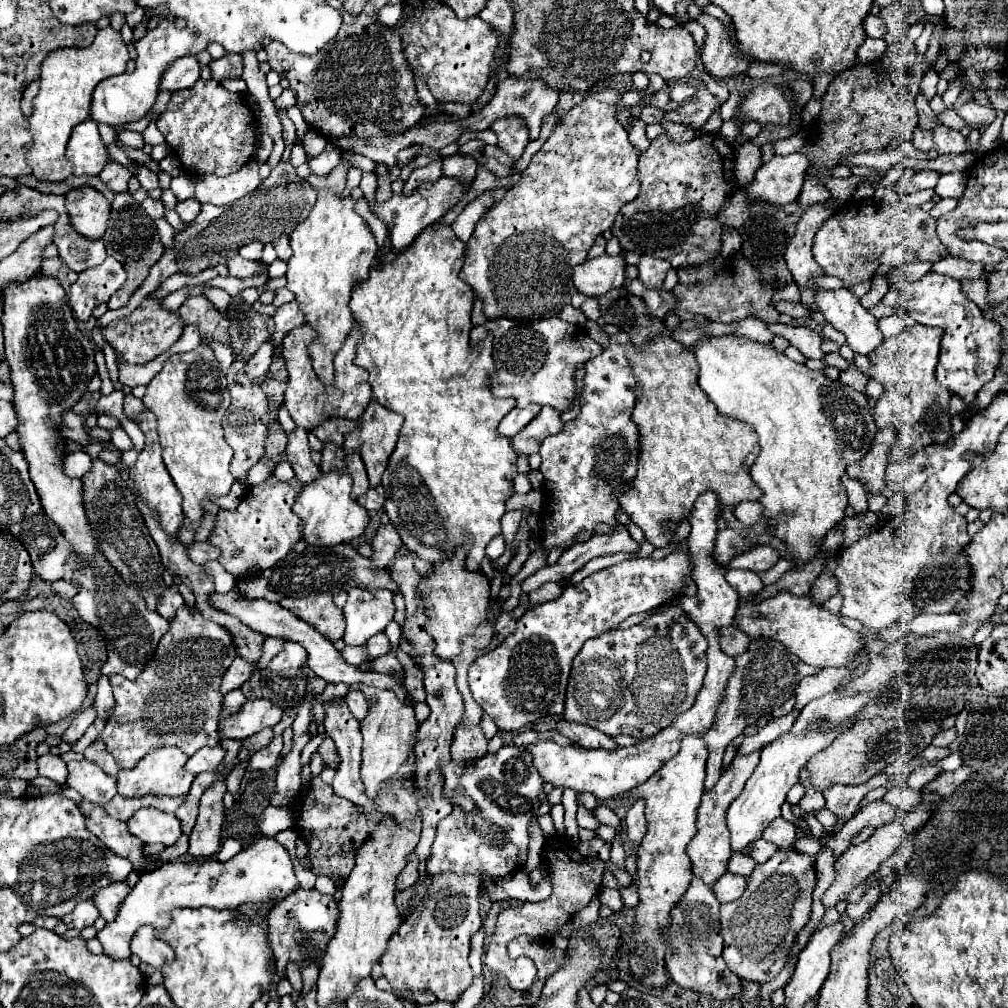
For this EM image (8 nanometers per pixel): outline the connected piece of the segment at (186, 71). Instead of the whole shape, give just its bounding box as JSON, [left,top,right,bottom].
[161,55,199,91]

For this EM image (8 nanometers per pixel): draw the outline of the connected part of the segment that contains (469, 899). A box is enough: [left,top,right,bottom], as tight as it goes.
[379,873,481,1003]

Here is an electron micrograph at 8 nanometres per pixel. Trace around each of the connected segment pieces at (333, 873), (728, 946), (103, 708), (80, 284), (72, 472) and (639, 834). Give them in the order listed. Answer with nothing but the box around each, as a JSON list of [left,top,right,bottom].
[[289,775,373,886],[721,849,815,983],[91,675,115,719],[69,257,125,321],[63,451,91,479],[625,803,647,847]]

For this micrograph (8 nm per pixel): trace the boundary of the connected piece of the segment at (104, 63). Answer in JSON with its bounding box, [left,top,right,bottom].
[29,27,129,183]

